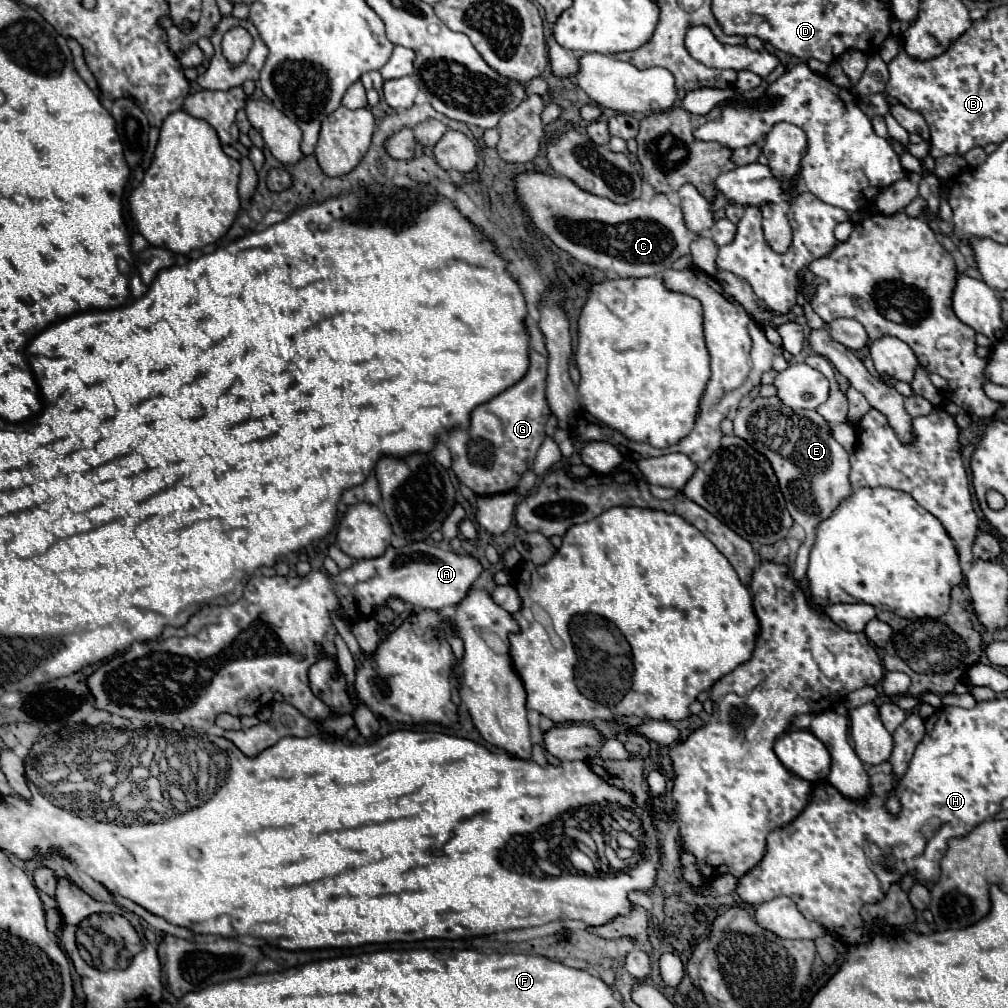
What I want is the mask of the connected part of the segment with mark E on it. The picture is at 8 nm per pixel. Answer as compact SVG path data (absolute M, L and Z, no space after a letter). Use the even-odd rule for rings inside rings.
M776 395L766 397L766 399L764 397L752 399L746 407L738 409L732 423L734 423L734 435L736 437L746 439L746 443L750 443L756 451L762 451L762 455L766 455L766 459L770 459L770 465L774 467L774 475L778 475L780 491L786 499L786 509L790 511L792 519L806 531L806 541L798 547L796 563L794 563L794 571L792 571L792 579L798 585L806 585L804 579L806 579L806 567L808 567L808 553L810 553L812 543L814 543L816 527L820 521L824 521L832 515L832 511L838 507L838 503L842 499L846 499L852 493L852 487L848 481L848 475L850 475L848 453L832 437L830 423L818 411L794 411L794 409L786 407Z

